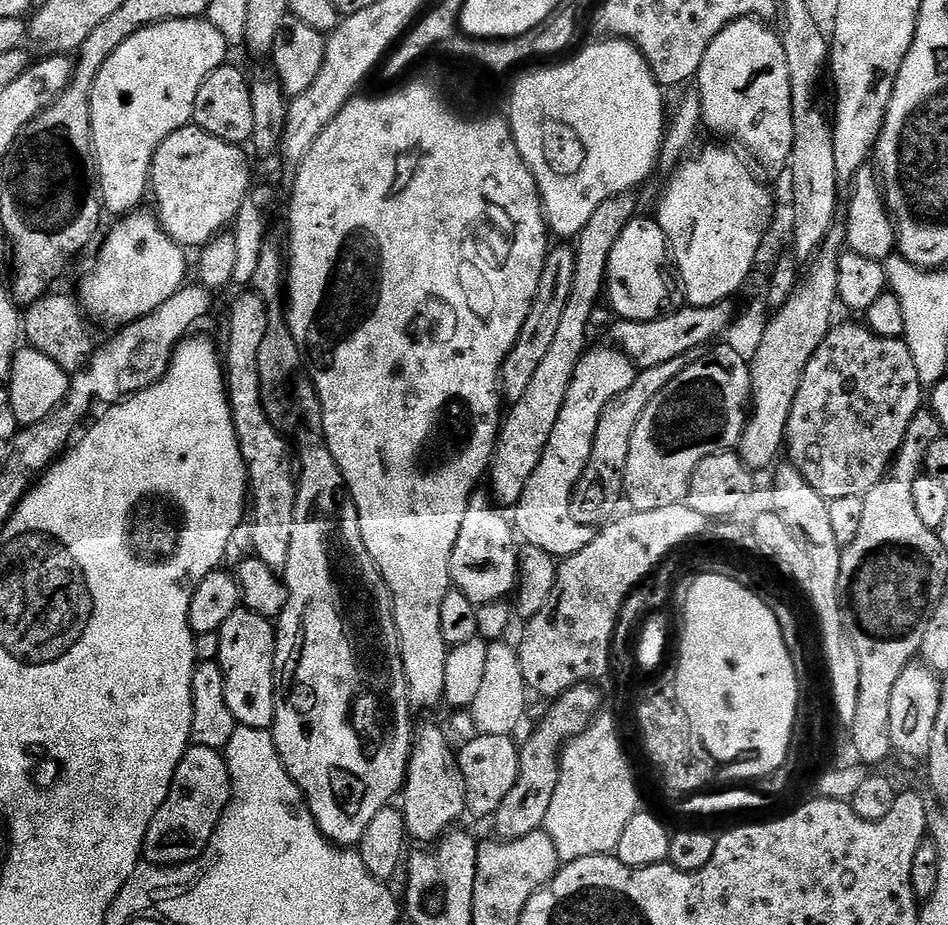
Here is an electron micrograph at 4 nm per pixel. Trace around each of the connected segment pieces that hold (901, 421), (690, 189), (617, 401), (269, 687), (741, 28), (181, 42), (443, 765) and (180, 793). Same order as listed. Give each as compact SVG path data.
M837 323L828 329L822 346L818 346L818 350L812 355L810 362L806 362L806 370L802 374L800 389L794 398L794 406L790 406L790 418L784 435L787 463L795 466L798 474L802 474L802 478L806 478L809 486L818 490L818 494L827 501L838 498L854 498L855 496L863 497L870 490L874 490L874 486L878 486L878 482L888 475L888 469L892 461L896 459L896 452L902 446L902 438L906 438L906 426L910 426L910 418L914 418L914 414L918 414L918 410L922 406L923 400L920 399L923 396L925 399L926 396L925 389L918 378L918 370L914 366L914 358L910 358L908 344L902 338L899 340L882 338L878 334L874 334L872 329L863 323L860 323L861 325L839 324Z
M704 148L689 155L675 172L667 177L668 185L660 196L654 219L666 234L674 268L680 271L684 283L684 296L693 308L705 308L731 301L732 295L743 284L749 283L753 269L757 267L755 254L772 221L774 192L756 176L728 148Z
M679 356L670 358L670 362L662 362L662 366L637 371L630 390L615 396L606 406L606 410L602 410L602 418L598 418L598 430L594 430L590 462L586 470L582 470L582 478L578 478L572 491L572 500L566 505L567 512L574 514L574 522L596 528L609 523L617 515L616 503L625 495L624 467L630 458L630 438L634 438L634 426L638 426L642 410L650 406L654 394L658 394L662 386L674 382L674 378L678 378L678 374L686 370L689 362L688 356Z
M238 610L220 627L218 663L224 672L226 706L234 714L237 725L245 728L271 729L278 700L276 671L276 629L273 621L256 612Z
M756 18L735 20L733 24L726 26L726 30L722 30L722 34L718 34L718 38L714 38L714 42L710 42L710 46L702 58L702 66L696 71L694 83L698 90L701 91L703 127L705 129L709 128L712 132L721 132L724 136L733 136L742 147L749 148L756 155L756 160L762 167L780 170L791 161L792 143L794 142L794 118L792 117L792 99L790 98L790 70L786 70L786 50L782 50L782 42L779 35L773 29L771 32L768 27L767 23L761 22Z
M207 19L171 20L138 30L102 66L92 91L92 151L98 177L98 187L105 209L119 218L137 211L150 192L149 176L155 152L179 128L192 124L194 98L202 82L229 59L226 38Z
M428 724L415 737L412 756L408 759L408 777L404 779L402 789L402 811L406 830L414 841L432 842L443 837L444 833L455 829L460 819L466 816L466 790L460 773L460 761L457 753L452 752L444 732Z
M189 747L172 779L166 802L154 814L144 839L143 859L149 864L188 864L204 855L206 846L232 798L228 762L214 748Z

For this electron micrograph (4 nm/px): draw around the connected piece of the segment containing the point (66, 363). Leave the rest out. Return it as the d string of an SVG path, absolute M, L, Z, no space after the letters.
M49 294L27 305L22 316L22 336L31 347L42 350L46 358L54 358L54 362L58 362L64 372L73 374L88 363L98 347L88 323L89 317L73 297L71 300L68 296Z

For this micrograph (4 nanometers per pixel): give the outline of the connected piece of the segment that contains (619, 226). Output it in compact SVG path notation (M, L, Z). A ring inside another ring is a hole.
M635 195L615 196L598 210L594 210L594 218L586 222L575 241L576 269L574 270L574 286L570 290L570 299L562 313L558 331L546 358L534 373L529 388L522 393L522 398L507 409L496 436L496 449L492 455L490 495L497 505L504 510L515 509L526 490L526 482L530 482L530 474L538 470L538 462L546 450L546 442L550 438L550 430L554 430L554 422L558 422L558 414L562 410L562 402L566 398L566 390L570 390L570 382L574 378L574 370L584 357L589 347L588 327L592 324L592 315L596 312L596 303L601 303L608 282L608 263L610 250L614 250L614 242L618 242L618 234L626 230L631 220L637 219Z

